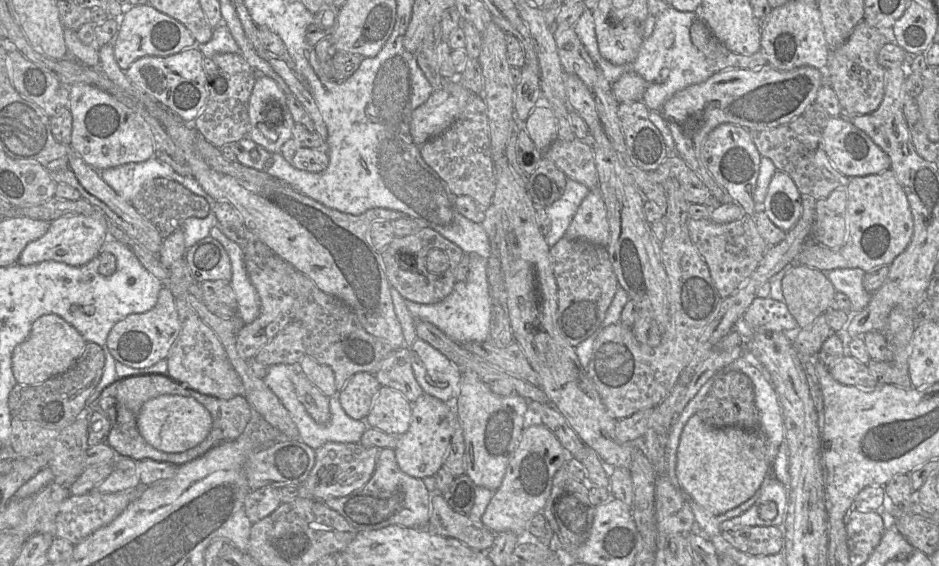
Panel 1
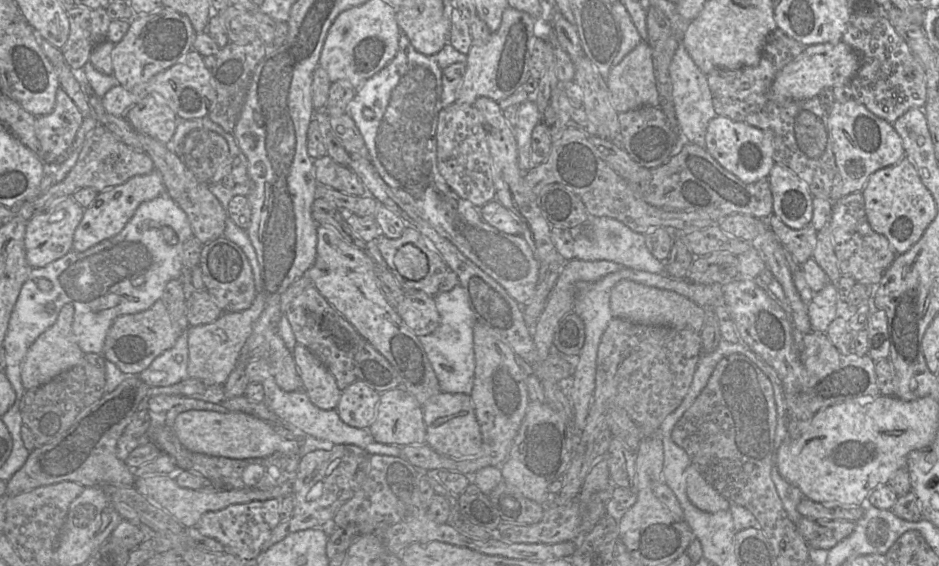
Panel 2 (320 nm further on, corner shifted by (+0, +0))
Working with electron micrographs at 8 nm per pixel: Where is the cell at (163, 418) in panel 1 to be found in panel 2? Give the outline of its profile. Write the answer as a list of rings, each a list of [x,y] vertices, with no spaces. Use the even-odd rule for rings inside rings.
[[[185,411],[176,417],[174,430],[181,444],[189,451],[209,456],[249,459],[267,457],[276,452],[298,454],[297,439],[287,439],[272,424],[242,412]]]

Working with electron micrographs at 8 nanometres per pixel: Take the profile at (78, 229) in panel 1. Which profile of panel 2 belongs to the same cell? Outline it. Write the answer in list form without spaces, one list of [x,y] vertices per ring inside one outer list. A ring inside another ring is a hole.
[[[154,169],[149,174],[134,176],[123,184],[98,192],[93,202],[84,209],[83,217],[74,232],[72,250],[86,251],[117,235],[132,218],[141,203],[153,200],[165,191],[162,176]]]

